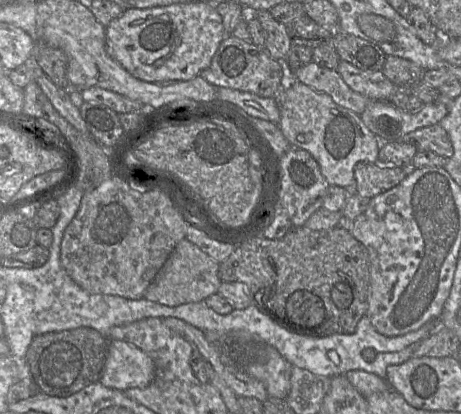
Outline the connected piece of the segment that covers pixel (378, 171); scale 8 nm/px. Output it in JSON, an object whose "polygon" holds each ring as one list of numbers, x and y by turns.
{"polygon":[[358,162,354,167,355,185,352,190,364,198,373,198,400,184,406,170,374,162]]}

